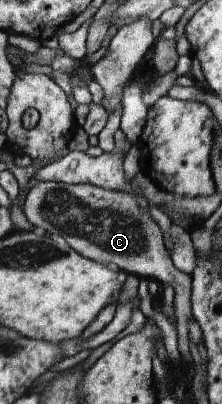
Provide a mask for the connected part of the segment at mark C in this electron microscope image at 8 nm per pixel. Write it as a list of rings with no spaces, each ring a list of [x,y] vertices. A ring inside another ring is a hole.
[[[39,182],[34,185],[22,207],[27,220],[50,235],[60,235],[70,248],[82,257],[111,265],[124,275],[155,280],[170,284],[175,289],[174,311],[176,317],[178,349],[181,361],[193,364],[190,351],[189,324],[193,319],[191,305],[191,275],[174,267],[170,254],[164,246],[163,232],[152,219],[150,210],[142,209],[134,193],[112,191],[90,184],[66,184],[62,182]]]

